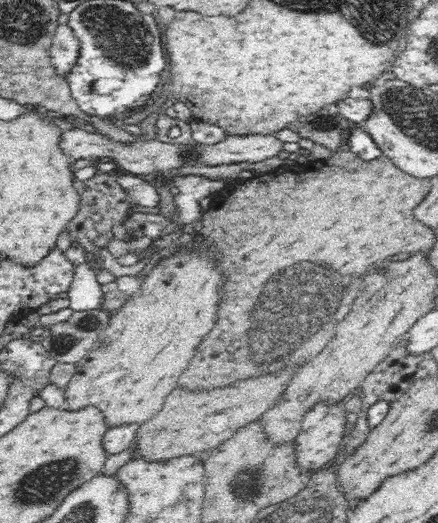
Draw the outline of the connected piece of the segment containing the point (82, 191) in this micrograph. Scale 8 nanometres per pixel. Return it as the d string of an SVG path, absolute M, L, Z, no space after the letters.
M118 172L96 174L84 182L75 179L73 186L79 196L79 209L78 214L69 222L67 235L71 245L88 250L88 254L94 256L94 260L88 262L89 269L100 273L104 268L104 258L100 256L100 252L96 252L96 248L107 247L114 240L112 228L123 224L131 214L129 194L118 182Z

